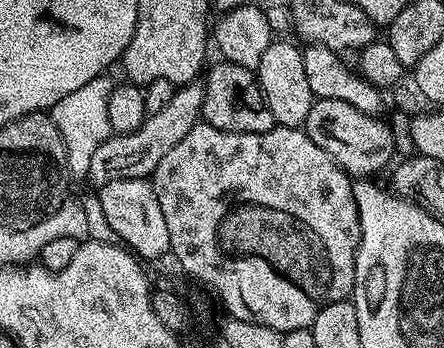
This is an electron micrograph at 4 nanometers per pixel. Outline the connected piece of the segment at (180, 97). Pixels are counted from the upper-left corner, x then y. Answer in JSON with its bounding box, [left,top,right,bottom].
[87,81,204,188]

